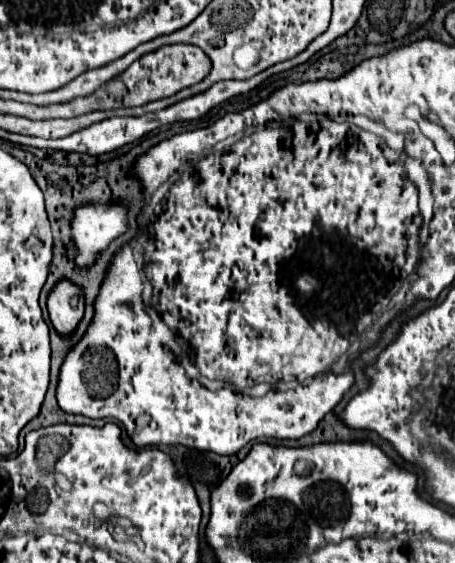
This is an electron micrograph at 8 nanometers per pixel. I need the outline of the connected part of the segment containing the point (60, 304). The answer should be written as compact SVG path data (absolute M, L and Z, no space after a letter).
M60 280L48 294L48 314L60 334L70 334L84 316L84 292L70 280Z

